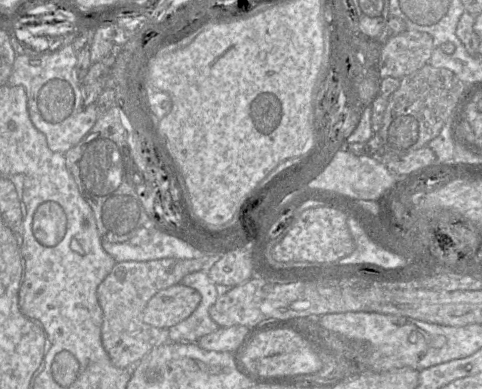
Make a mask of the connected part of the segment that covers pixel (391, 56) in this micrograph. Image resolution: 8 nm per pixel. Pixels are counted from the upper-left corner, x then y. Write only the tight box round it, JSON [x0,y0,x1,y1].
[379,30,433,79]

